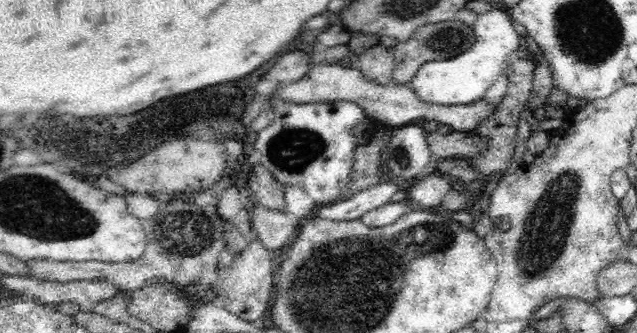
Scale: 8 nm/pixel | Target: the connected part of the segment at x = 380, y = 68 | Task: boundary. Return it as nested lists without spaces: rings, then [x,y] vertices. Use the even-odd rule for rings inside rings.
[[[372,45],[360,55],[360,61],[356,67],[362,71],[364,79],[368,79],[372,83],[380,83],[380,85],[390,85],[392,71],[394,71],[392,49]]]

